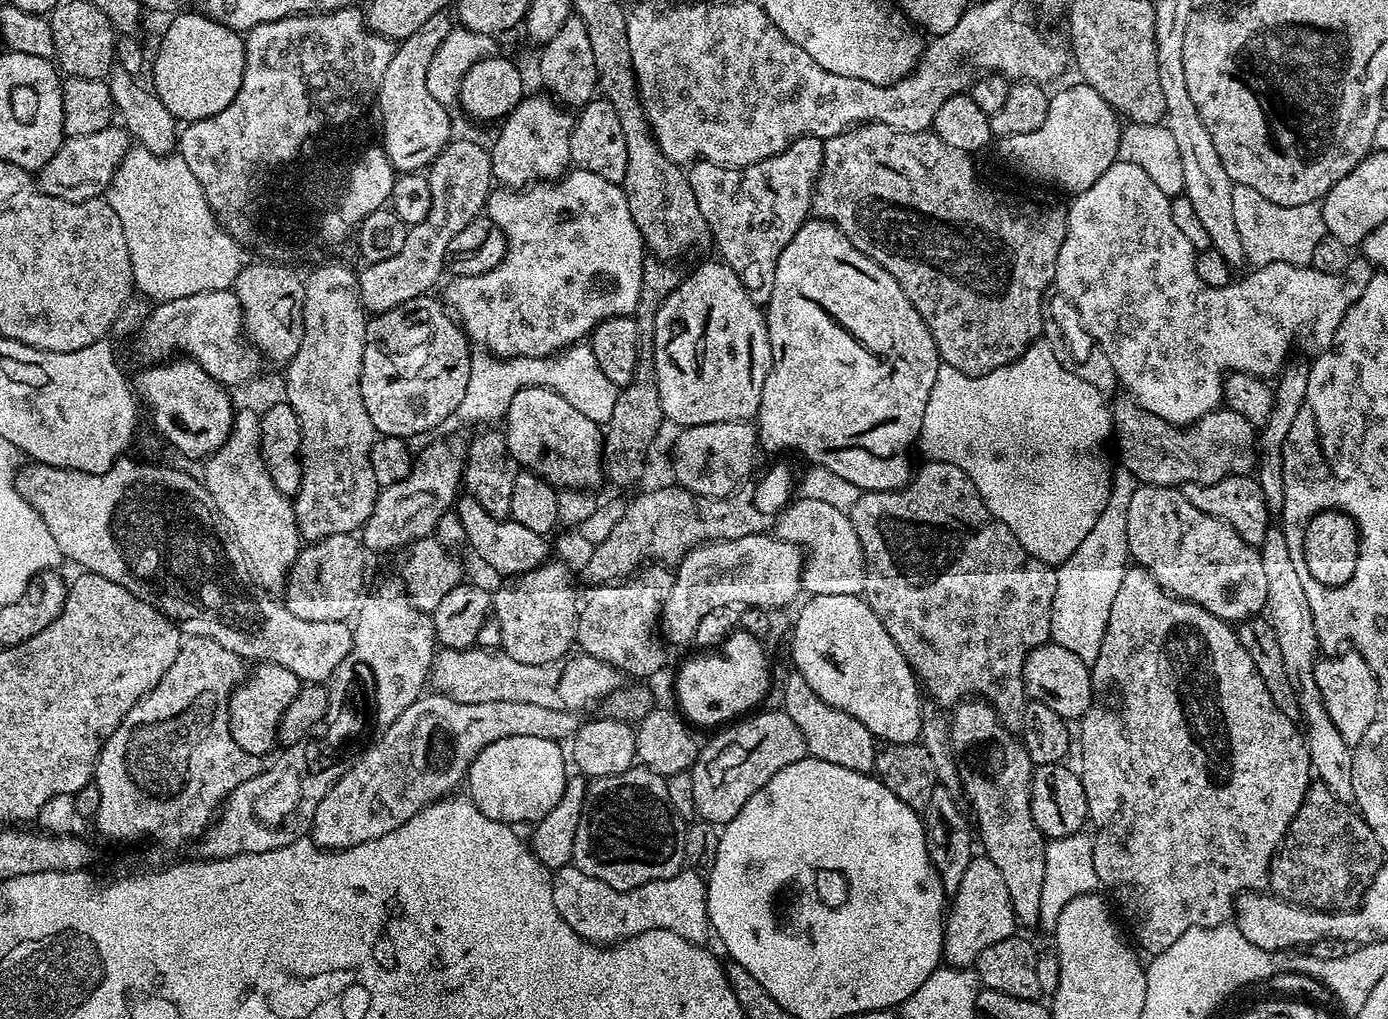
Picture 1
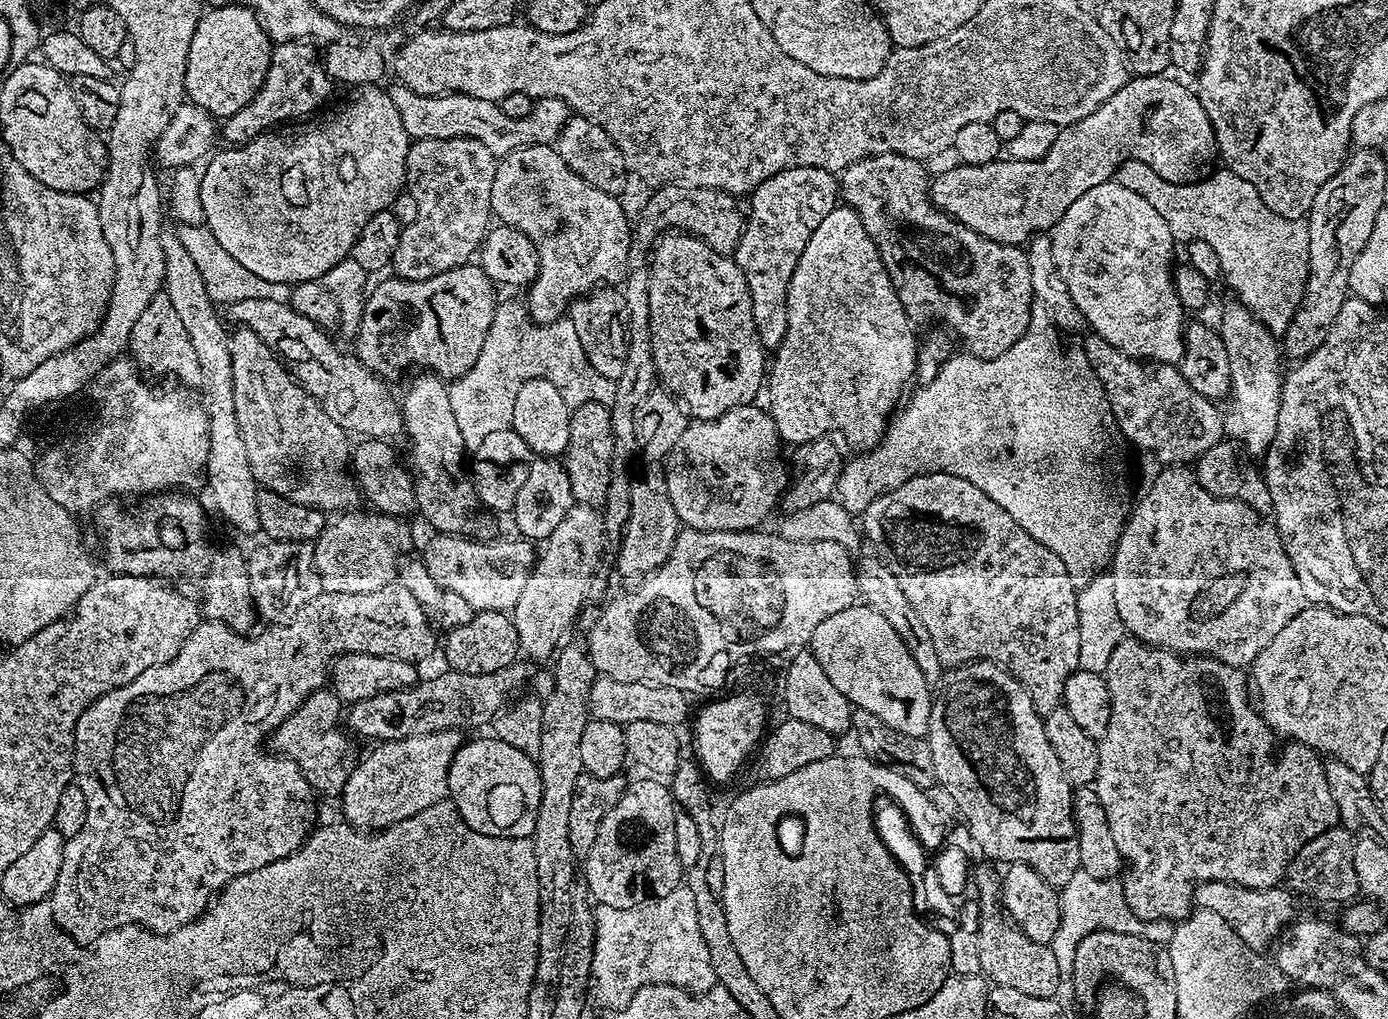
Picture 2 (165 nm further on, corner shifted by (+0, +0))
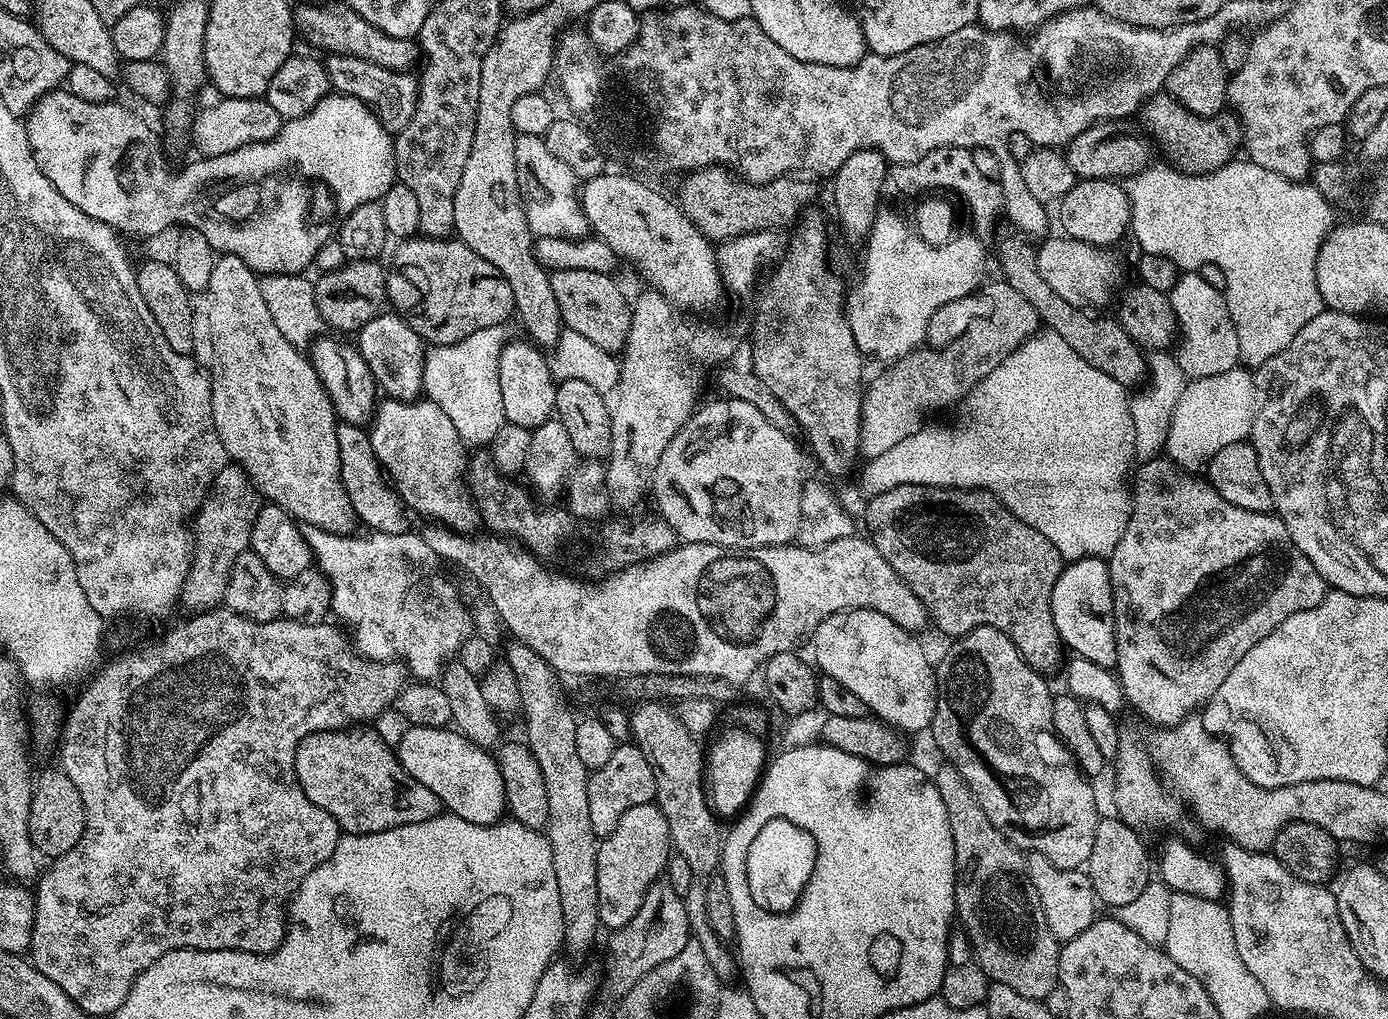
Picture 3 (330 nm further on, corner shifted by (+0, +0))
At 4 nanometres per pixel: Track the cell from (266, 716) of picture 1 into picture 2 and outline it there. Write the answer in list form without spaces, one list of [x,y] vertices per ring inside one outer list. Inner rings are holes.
[[[323,687],[317,692],[311,692],[298,706],[298,710],[282,721],[270,737],[271,747],[279,755],[293,760],[304,771],[306,782],[312,787],[313,793],[320,795],[321,792],[332,798],[339,797],[344,791],[344,783],[350,771],[349,765],[344,765],[344,759],[348,756],[348,740],[344,737],[345,729],[336,728],[339,724],[342,724],[342,701],[335,692]]]

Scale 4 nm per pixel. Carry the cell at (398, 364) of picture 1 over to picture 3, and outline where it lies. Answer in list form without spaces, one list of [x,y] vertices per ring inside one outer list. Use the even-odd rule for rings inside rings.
[[[420,234],[415,238],[401,240],[395,246],[392,265],[388,264],[386,268],[387,303],[392,303],[396,307],[393,309],[429,345],[453,344],[474,334],[474,330],[504,324],[507,316],[513,315],[516,303],[510,282],[506,282],[506,278],[502,278],[502,274],[494,270],[486,258],[478,258],[478,254],[474,254],[474,250],[470,250],[470,246],[458,238],[433,238]]]

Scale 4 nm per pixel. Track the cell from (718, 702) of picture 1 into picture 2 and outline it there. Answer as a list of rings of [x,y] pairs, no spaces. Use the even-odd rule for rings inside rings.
[[[755,691],[736,692],[725,700],[716,699],[720,698],[709,699],[712,701],[697,714],[696,733],[692,736],[692,744],[696,747],[695,759],[713,785],[726,783],[747,762],[748,755],[757,751],[766,732],[764,723],[768,720],[764,713],[765,701]]]

